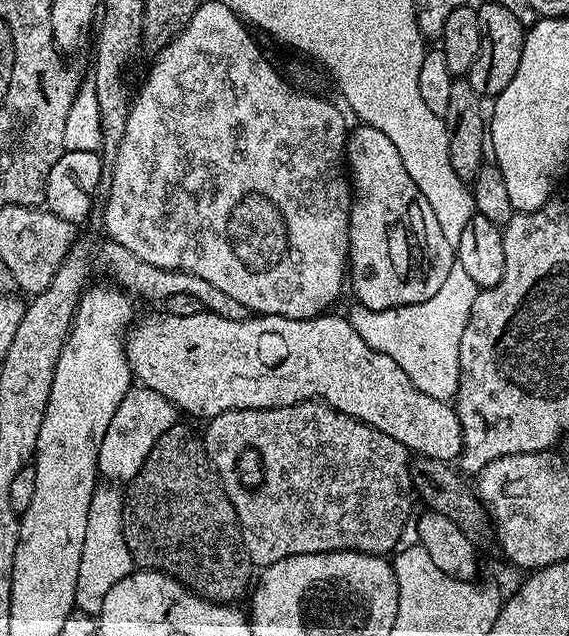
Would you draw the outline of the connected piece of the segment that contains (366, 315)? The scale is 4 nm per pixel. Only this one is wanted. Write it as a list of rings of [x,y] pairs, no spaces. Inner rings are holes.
[[[457,265],[449,269],[441,289],[420,303],[410,303],[404,307],[394,307],[384,311],[374,311],[368,307],[352,306],[349,318],[353,329],[361,333],[363,340],[374,351],[385,353],[405,369],[409,381],[420,394],[435,399],[454,400],[459,390],[459,346],[461,333],[469,321],[473,301],[478,297],[480,288]]]

